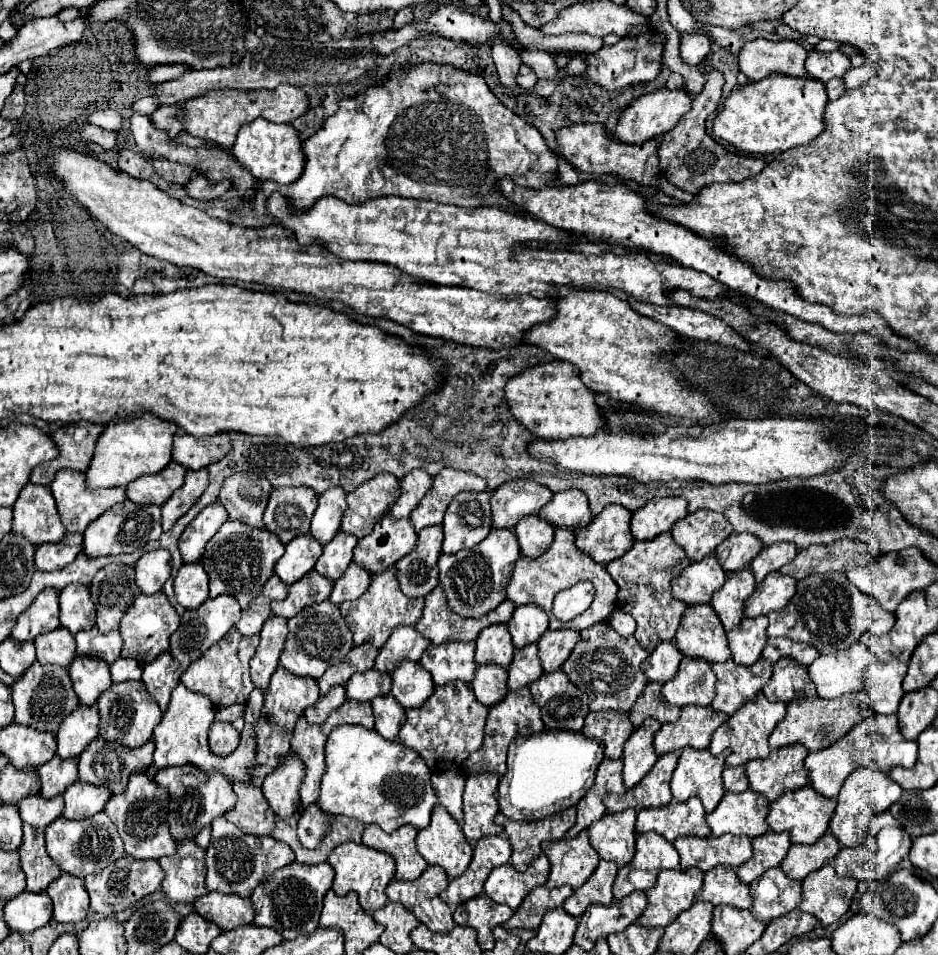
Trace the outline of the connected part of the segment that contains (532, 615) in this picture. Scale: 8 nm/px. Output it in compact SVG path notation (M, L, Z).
M519 605L509 621L509 633L517 649L537 643L547 631L547 613L539 605Z

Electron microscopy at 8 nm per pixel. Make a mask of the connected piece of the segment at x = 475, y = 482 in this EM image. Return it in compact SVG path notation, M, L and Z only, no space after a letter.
M443 469L435 481L431 491L421 499L421 503L411 513L411 521L415 525L415 531L421 531L427 525L439 525L443 521L443 515L451 503L451 499L461 491L485 491L487 483L467 471L459 469Z

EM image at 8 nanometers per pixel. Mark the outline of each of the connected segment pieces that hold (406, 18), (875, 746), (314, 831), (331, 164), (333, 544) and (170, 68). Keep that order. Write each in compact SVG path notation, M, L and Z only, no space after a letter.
M413 7L399 9L399 11L395 13L395 17L393 17L395 27L403 27L403 25L407 25L407 23L411 23L411 21L413 21Z
M875 715L867 721L857 723L843 739L835 741L831 747L825 747L821 751L809 753L805 759L805 767L809 771L811 787L821 793L827 799L833 799L839 795L839 789L847 775L851 775L857 767L871 767L877 771L891 771L893 767L905 767L911 769L915 765L915 741L903 739L895 715Z
M317 803L305 807L303 817L299 819L299 827L297 827L297 839L301 841L303 847L313 849L315 843L319 843L327 831L327 823L331 817L327 817Z
M417 63L405 69L391 69L383 83L367 87L367 99L363 93L359 93L339 101L337 113L331 115L323 127L305 141L303 151L307 155L307 165L301 179L291 185L263 181L257 193L259 197L253 201L253 205L245 205L241 211L231 211L229 221L243 227L271 225L273 219L265 215L265 201L273 191L289 195L291 205L299 211L309 209L323 195L335 195L347 203L363 203L371 197L397 195L461 207L509 209L509 201L493 191L493 181L497 183L501 177L509 175L515 185L543 187L557 175L557 157L547 147L541 133L507 109L489 91L481 75L439 63Z
M339 531L325 547L323 547L323 555L319 557L315 571L321 575L331 577L333 581L339 579L345 569L349 567L349 563L353 561L353 549L357 545L355 535L343 533Z
M159 65L149 69L149 81L151 83L163 83L179 79L185 71L189 71L189 65Z

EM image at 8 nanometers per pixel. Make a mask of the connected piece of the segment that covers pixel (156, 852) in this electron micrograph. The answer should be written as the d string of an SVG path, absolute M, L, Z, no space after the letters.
M149 767L131 775L129 785L123 793L113 795L105 805L107 817L117 825L117 831L125 843L125 853L135 859L159 859L163 855L175 855L175 841L167 827L169 795L167 789L159 787L149 773Z

